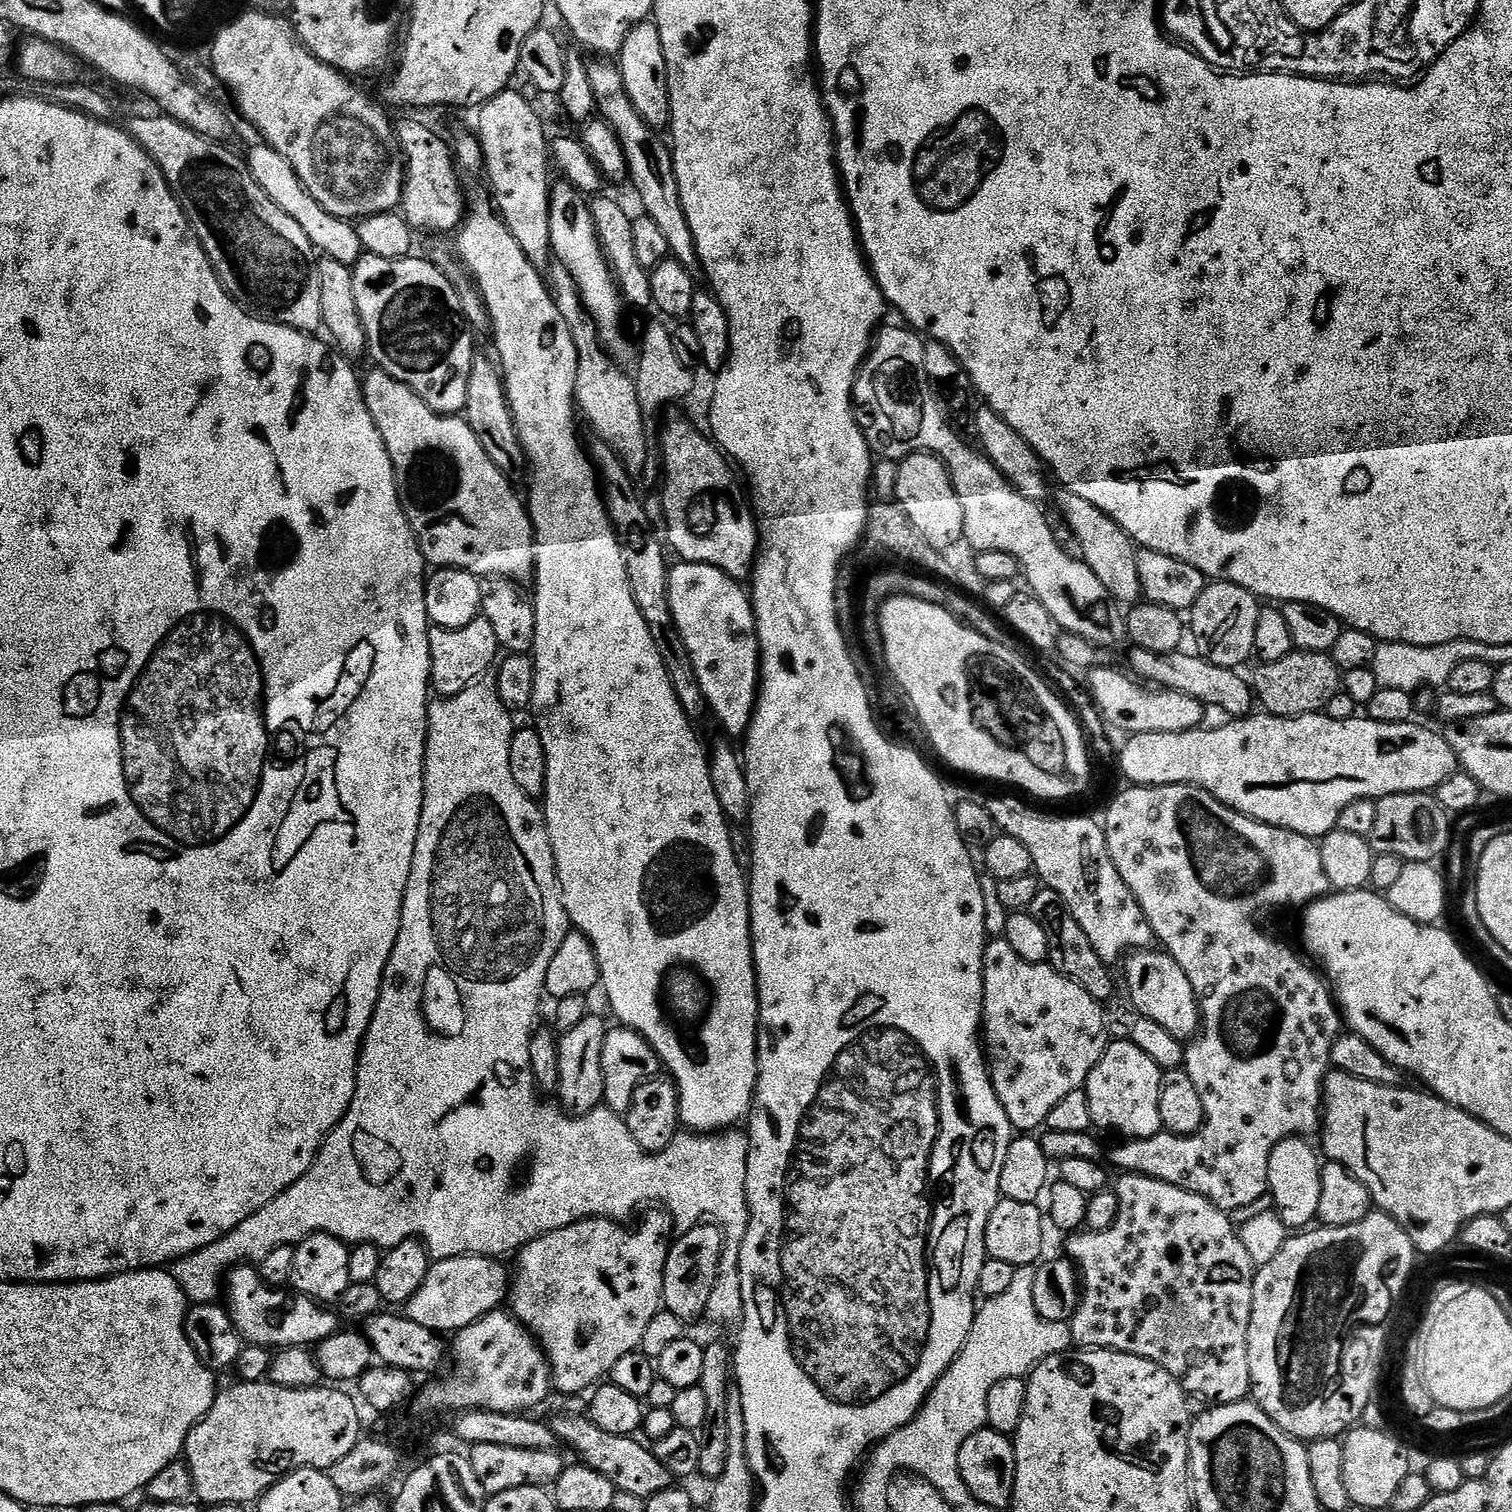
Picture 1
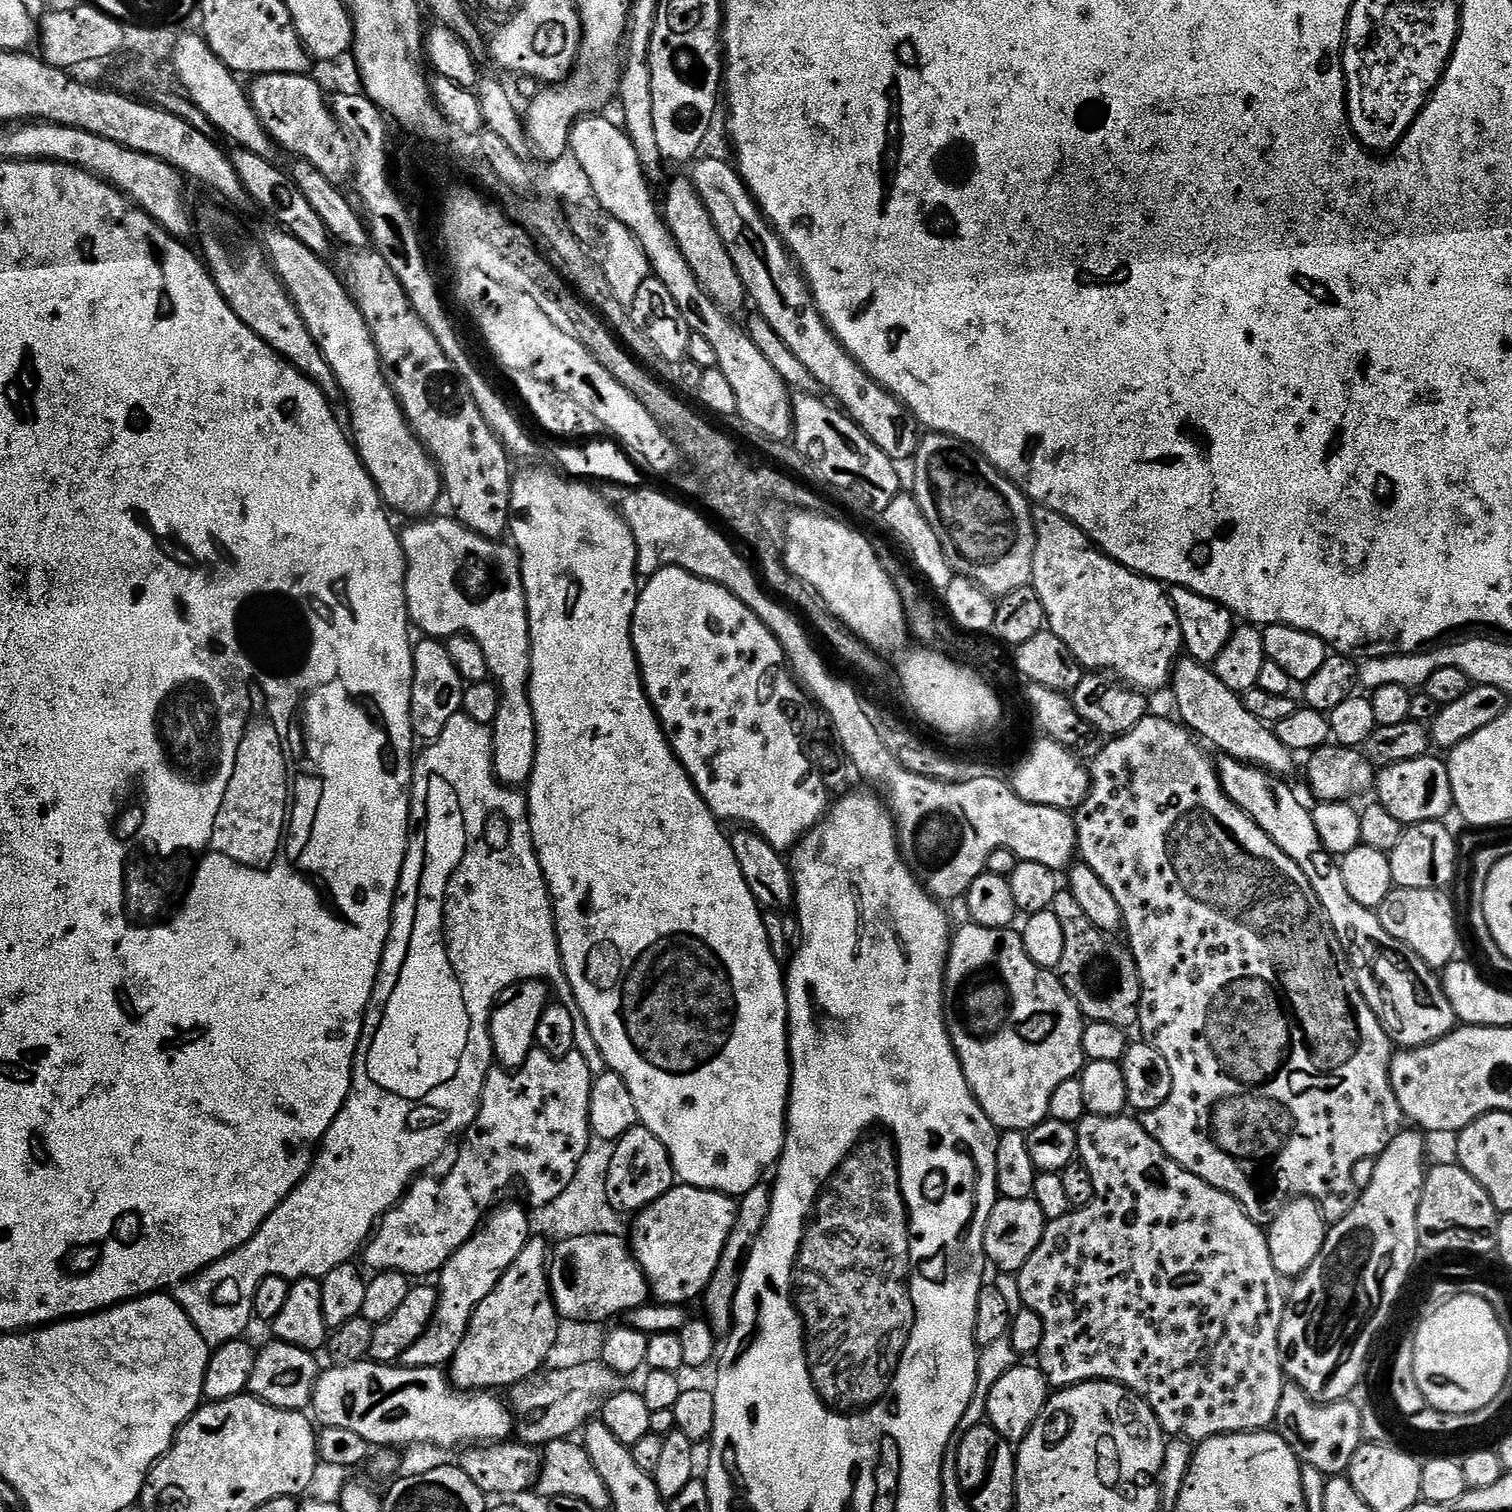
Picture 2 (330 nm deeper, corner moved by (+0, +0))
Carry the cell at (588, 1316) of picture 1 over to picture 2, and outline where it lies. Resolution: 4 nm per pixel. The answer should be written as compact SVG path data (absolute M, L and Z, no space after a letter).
M673 1186L669 1192L662 1198L658 1198L652 1205L645 1208L643 1212L635 1217L635 1222L630 1228L630 1247L636 1261L640 1263L640 1268L644 1271L644 1276L649 1282L650 1292L653 1297L661 1304L679 1304L687 1305L687 1300L692 1300L701 1295L705 1286L710 1282L710 1278L714 1274L714 1270L718 1266L718 1262L722 1258L722 1250L726 1246L726 1242L730 1238L730 1230L734 1230L734 1222L736 1221L737 1201L731 1195L723 1192L714 1192L711 1188L693 1188L691 1186Z

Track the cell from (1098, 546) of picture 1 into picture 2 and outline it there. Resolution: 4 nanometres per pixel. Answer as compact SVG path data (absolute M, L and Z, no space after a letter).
M1191 658L1177 660L1176 667L1172 669L1171 692L1184 727L1201 741L1209 740L1218 753L1265 768L1273 774L1288 774L1284 772L1291 770L1294 752L1279 741L1269 725L1246 710L1243 699L1230 690L1230 686L1223 684L1209 665Z

